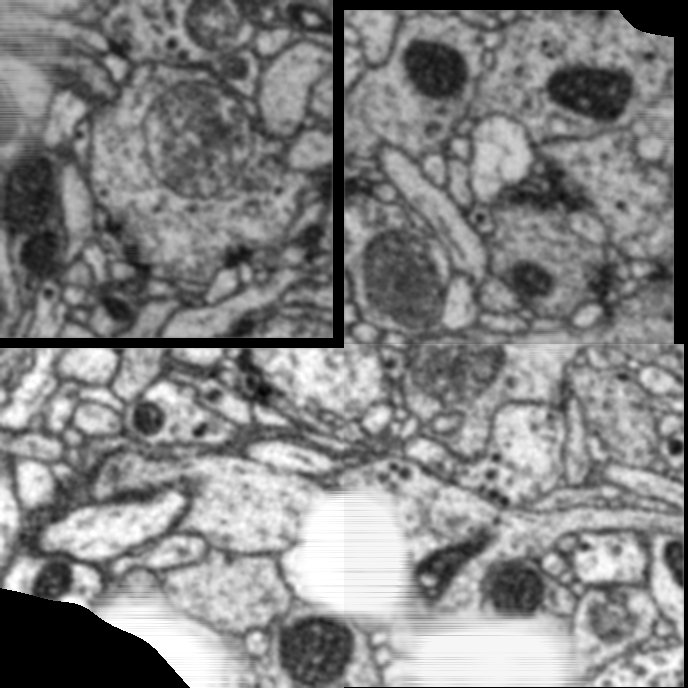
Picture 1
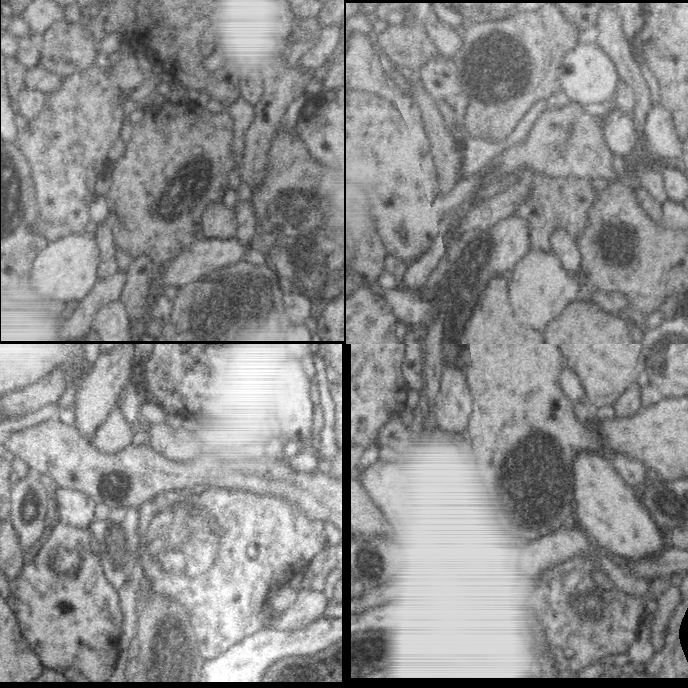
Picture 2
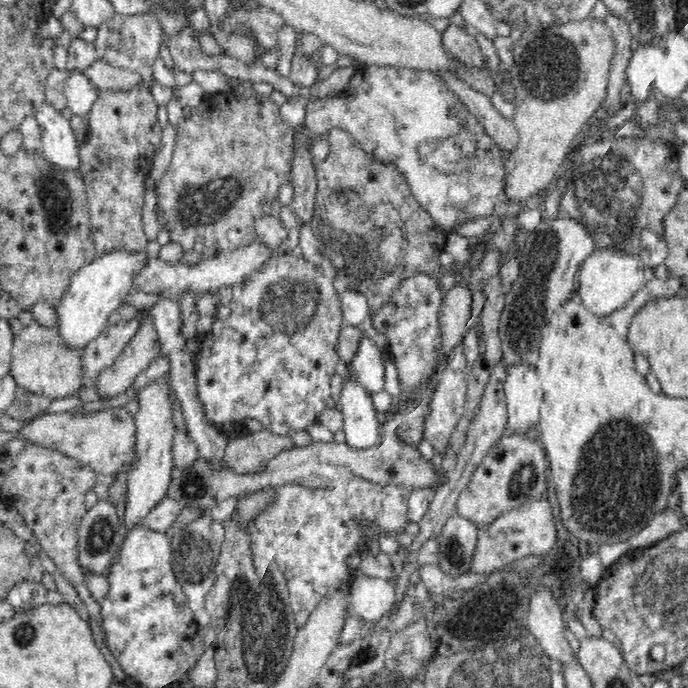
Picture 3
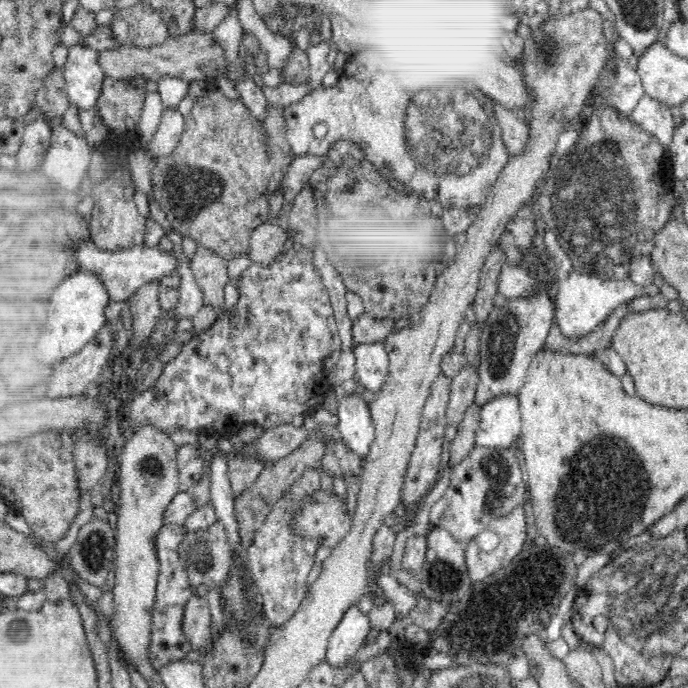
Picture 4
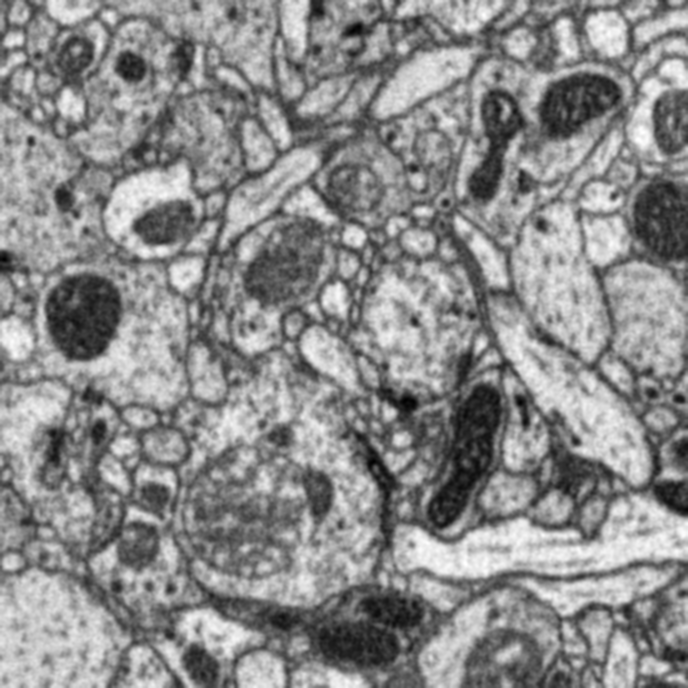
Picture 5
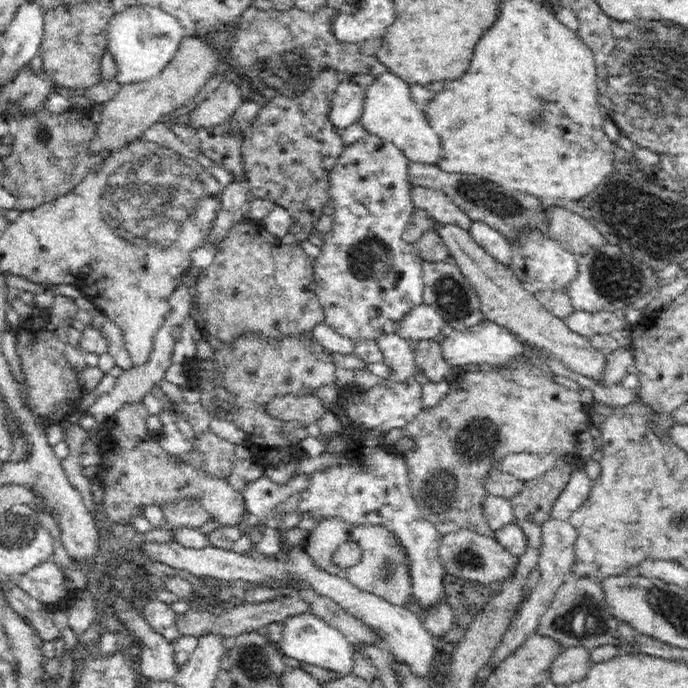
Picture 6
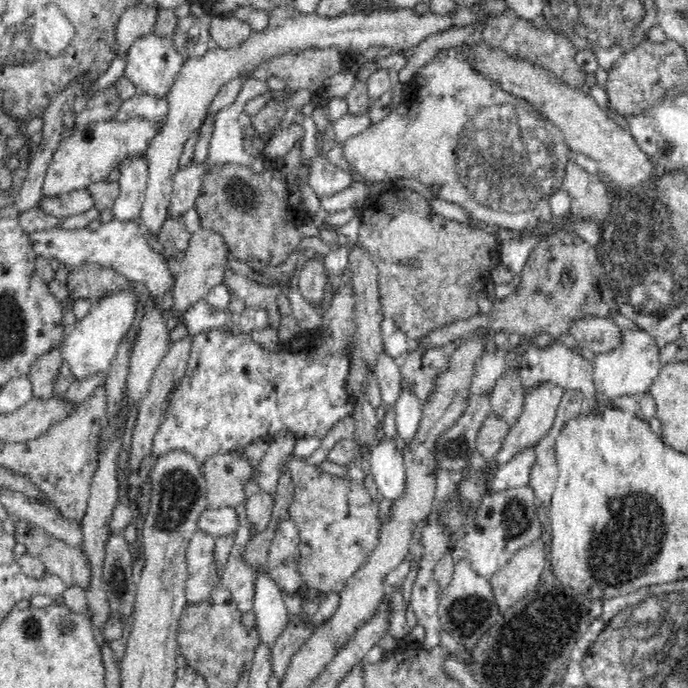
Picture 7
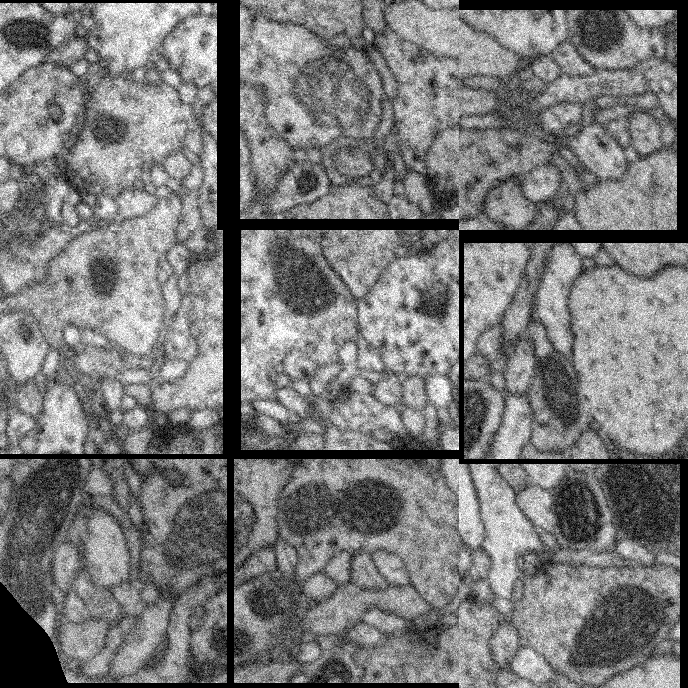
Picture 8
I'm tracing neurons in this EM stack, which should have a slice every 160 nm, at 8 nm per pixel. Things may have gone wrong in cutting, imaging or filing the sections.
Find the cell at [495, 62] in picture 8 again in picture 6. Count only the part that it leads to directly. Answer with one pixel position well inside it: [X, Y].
[138, 106]

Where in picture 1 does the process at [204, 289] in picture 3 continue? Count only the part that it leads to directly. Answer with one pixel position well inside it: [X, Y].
[460, 312]

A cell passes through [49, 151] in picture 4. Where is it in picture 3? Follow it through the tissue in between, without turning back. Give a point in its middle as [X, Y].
[58, 142]

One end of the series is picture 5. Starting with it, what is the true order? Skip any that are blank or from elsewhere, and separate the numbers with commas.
5, 1, 2, 3, 4, 7, 6, 8

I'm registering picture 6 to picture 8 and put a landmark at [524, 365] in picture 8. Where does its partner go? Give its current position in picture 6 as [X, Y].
[468, 220]

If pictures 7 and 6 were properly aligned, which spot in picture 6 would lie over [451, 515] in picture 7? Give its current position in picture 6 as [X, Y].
[503, 290]

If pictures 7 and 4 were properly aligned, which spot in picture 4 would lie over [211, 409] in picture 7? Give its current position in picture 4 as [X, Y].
[177, 406]

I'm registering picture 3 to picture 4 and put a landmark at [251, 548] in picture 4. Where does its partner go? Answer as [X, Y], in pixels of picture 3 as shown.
[253, 561]

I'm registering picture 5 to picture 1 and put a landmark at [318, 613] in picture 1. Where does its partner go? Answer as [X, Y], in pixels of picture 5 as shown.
[638, 236]

